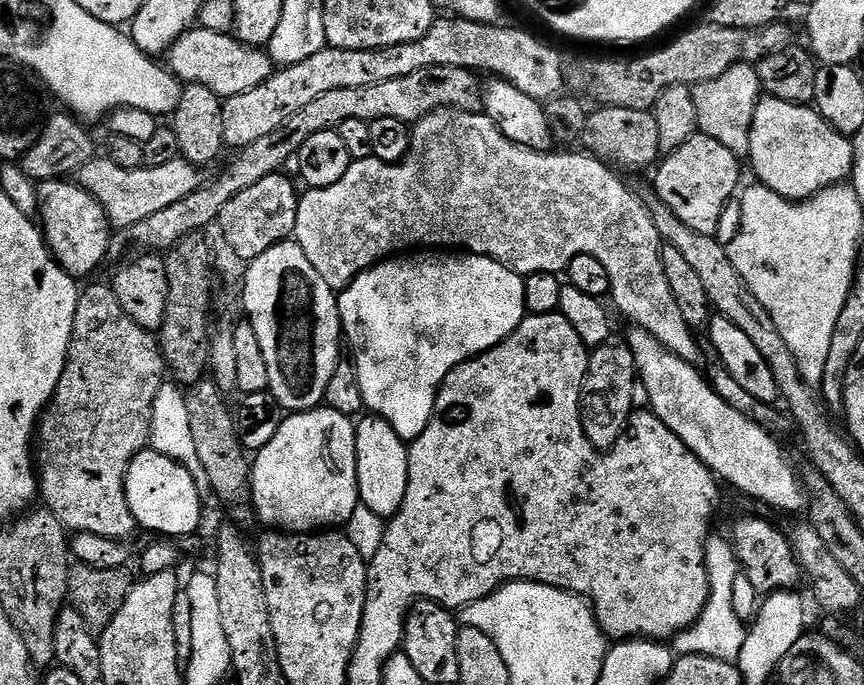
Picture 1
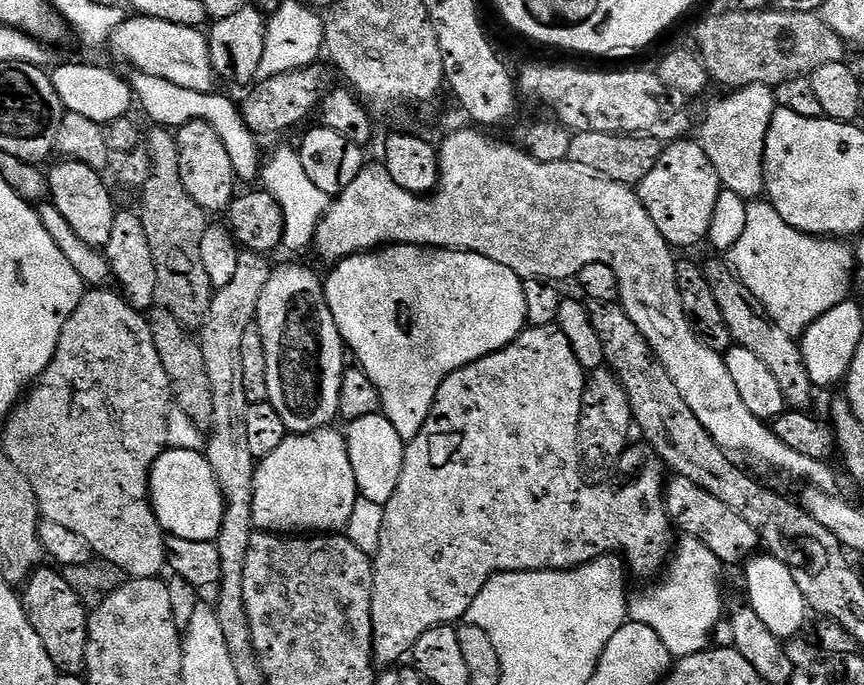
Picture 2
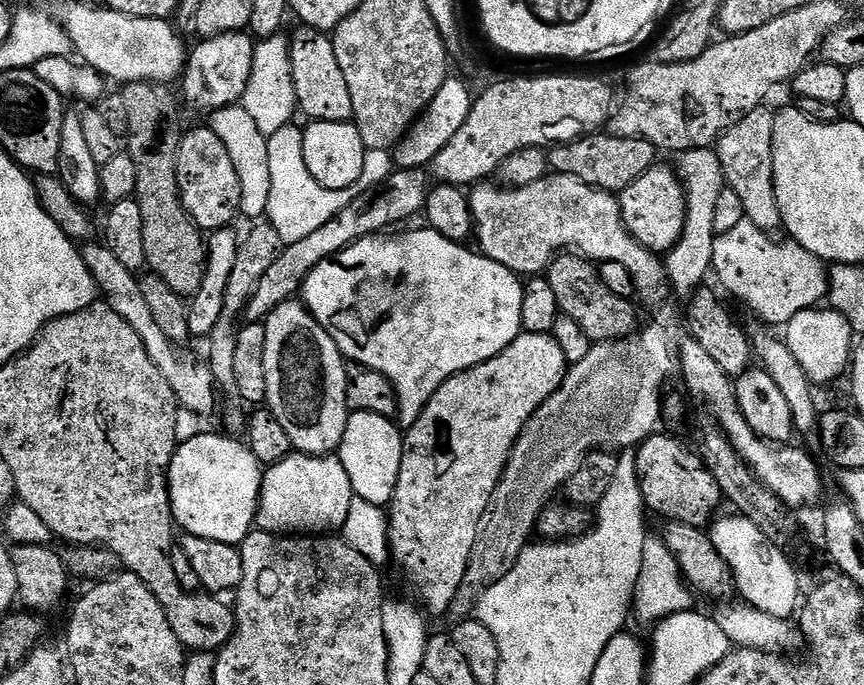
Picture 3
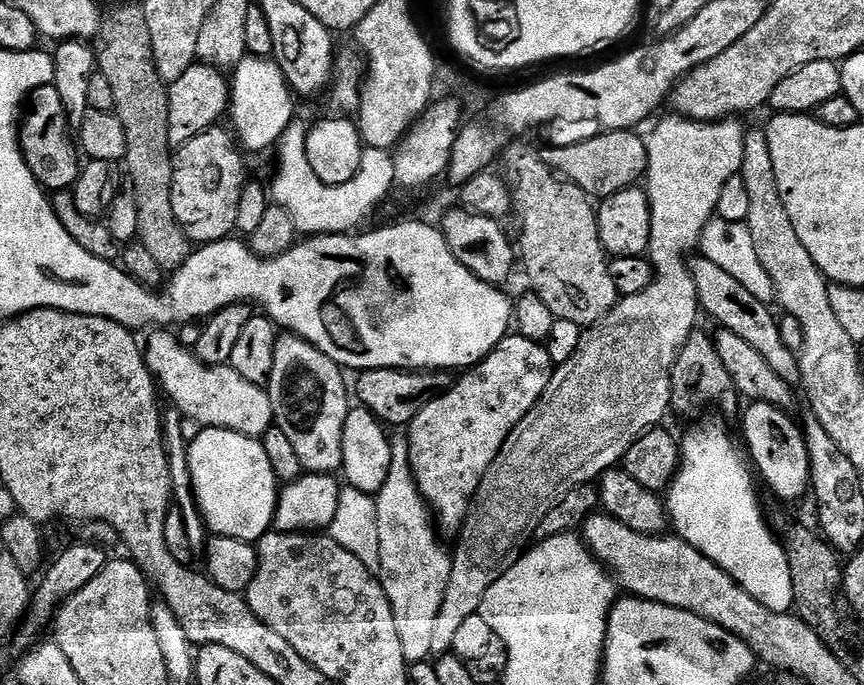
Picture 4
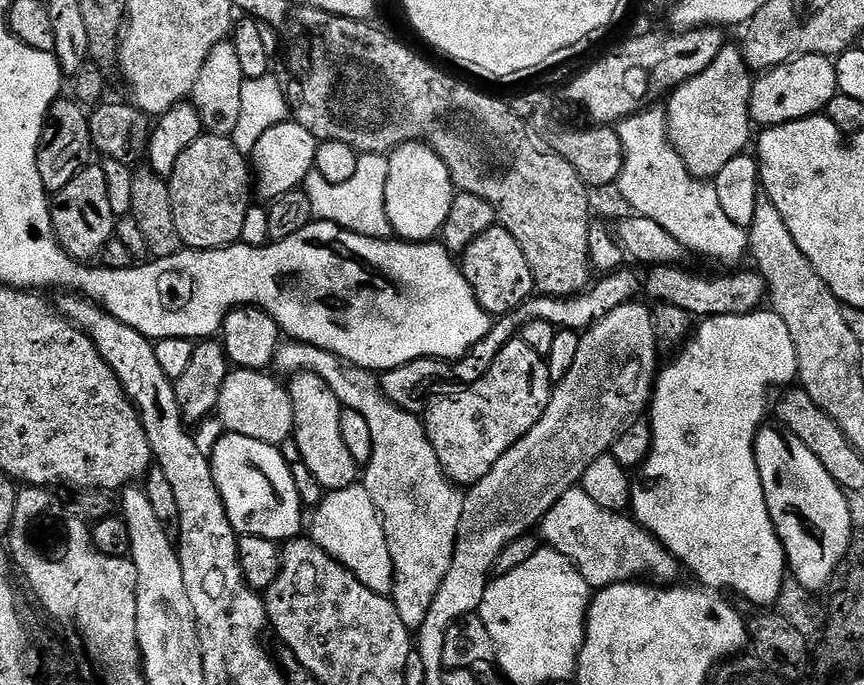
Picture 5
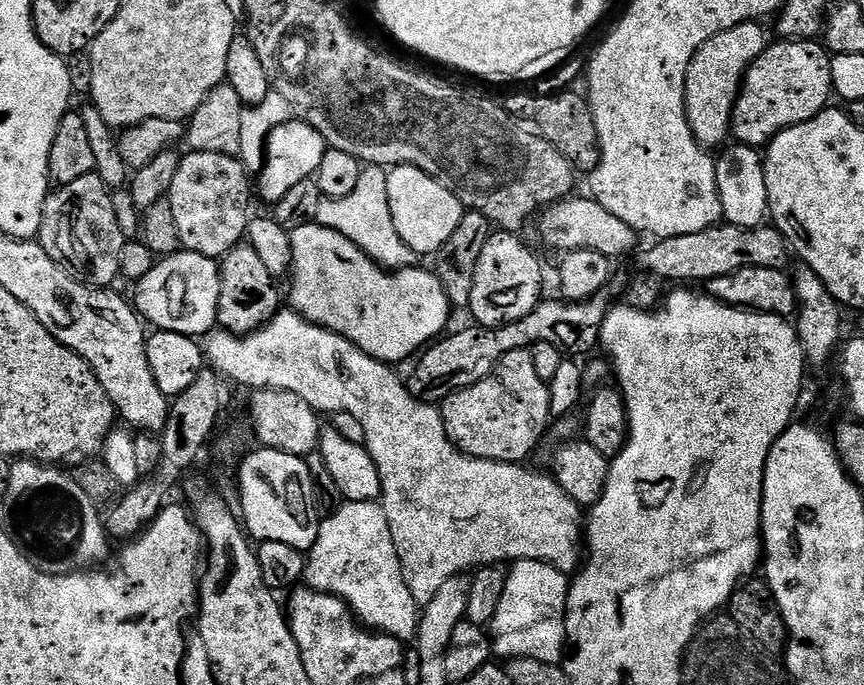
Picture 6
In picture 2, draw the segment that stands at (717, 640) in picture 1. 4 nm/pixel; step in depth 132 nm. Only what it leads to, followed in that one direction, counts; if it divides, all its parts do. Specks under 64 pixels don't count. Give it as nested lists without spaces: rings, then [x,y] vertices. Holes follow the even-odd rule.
[[[679,535],[661,580],[629,599],[629,621],[650,626],[662,638],[673,659],[704,651],[724,616],[720,586],[722,571],[724,565],[708,546],[693,535]]]

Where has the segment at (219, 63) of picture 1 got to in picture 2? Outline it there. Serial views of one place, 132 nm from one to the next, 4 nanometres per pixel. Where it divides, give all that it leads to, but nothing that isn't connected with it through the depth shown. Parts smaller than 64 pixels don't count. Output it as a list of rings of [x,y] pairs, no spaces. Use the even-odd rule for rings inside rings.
[[[132,14],[124,19],[118,30],[114,30],[110,47],[122,59],[129,60],[136,72],[145,72],[154,78],[166,78],[166,82],[174,82],[174,86],[186,86],[186,90],[211,92],[217,87],[218,77],[216,69],[212,67],[208,38],[199,28],[174,26],[174,22]]]

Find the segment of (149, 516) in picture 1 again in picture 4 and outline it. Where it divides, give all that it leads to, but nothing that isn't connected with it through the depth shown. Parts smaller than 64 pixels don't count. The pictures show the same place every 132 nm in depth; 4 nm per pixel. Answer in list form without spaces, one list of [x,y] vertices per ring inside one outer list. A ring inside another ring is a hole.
[[[200,428],[197,433],[196,437],[191,437],[188,446],[188,465],[192,474],[192,491],[196,494],[196,503],[200,505],[200,515],[207,531],[226,538],[259,542],[273,527],[276,504],[282,491],[274,466],[270,466],[270,458],[266,458],[263,443],[255,436],[243,436],[225,428]]]

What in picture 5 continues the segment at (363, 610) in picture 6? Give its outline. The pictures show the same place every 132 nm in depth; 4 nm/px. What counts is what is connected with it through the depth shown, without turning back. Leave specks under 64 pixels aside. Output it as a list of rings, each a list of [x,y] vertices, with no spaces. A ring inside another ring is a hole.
[[[353,486],[328,492],[315,505],[314,511],[310,539],[347,572],[354,574],[362,586],[374,590],[379,596],[388,596],[396,575],[380,511],[374,506],[374,498],[370,498],[368,491],[362,486]]]

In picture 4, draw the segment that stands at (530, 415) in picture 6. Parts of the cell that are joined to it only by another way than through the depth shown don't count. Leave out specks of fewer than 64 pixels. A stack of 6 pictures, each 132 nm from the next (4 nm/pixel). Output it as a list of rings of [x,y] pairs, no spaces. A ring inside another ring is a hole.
[[[509,334],[485,360],[467,369],[464,376],[455,381],[447,392],[443,392],[430,406],[426,406],[407,425],[408,457],[418,490],[424,496],[441,533],[459,533],[468,519],[468,511],[476,498],[476,491],[494,458],[502,450],[506,438],[522,422],[524,415],[538,402],[546,390],[554,371],[547,347],[539,340],[531,340],[519,334]]]

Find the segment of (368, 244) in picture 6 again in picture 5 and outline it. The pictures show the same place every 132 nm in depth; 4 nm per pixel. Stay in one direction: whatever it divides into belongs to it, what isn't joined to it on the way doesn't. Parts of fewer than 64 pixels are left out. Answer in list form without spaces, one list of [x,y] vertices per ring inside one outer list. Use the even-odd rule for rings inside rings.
[[[366,152],[359,157],[358,167],[350,182],[331,184],[322,174],[312,171],[302,185],[310,198],[312,215],[316,220],[329,220],[340,228],[348,228],[363,236],[383,240],[393,235],[392,223],[386,214],[386,178],[388,177],[388,156],[379,152]]]

